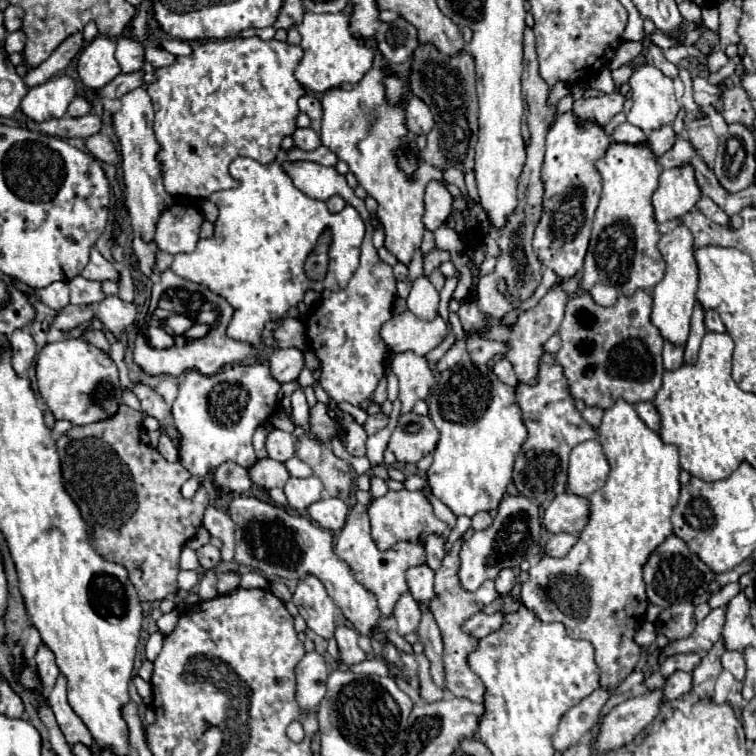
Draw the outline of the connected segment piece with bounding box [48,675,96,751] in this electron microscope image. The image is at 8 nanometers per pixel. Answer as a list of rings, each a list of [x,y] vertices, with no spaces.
[[[60,675],[60,677],[56,679],[56,685],[54,685],[52,693],[48,695],[48,705],[52,707],[52,711],[54,711],[54,715],[56,715],[56,721],[58,721],[60,729],[62,729],[66,741],[68,741],[70,745],[82,743],[82,745],[86,745],[86,747],[90,747],[90,749],[94,751],[96,743],[94,743],[94,739],[92,739],[88,727],[86,727],[84,721],[72,711],[72,707],[70,707],[68,701],[66,701],[66,677],[64,677],[64,675]]]

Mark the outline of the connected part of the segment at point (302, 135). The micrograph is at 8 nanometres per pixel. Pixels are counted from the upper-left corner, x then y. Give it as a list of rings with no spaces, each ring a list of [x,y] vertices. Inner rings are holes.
[[[296,129],[292,135],[294,143],[302,151],[314,151],[320,147],[320,137],[312,129]]]

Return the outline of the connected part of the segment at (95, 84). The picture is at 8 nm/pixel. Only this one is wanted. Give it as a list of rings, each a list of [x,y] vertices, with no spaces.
[[[96,37],[84,47],[78,57],[78,75],[90,89],[102,89],[116,75],[120,75],[120,65],[114,57],[114,39]]]

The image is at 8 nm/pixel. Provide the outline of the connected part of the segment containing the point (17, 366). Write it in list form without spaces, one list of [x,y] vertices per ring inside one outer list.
[[[16,329],[10,335],[10,347],[12,347],[12,365],[16,373],[22,373],[32,365],[34,355],[36,355],[36,343],[32,339],[32,335],[28,333],[28,329]]]

